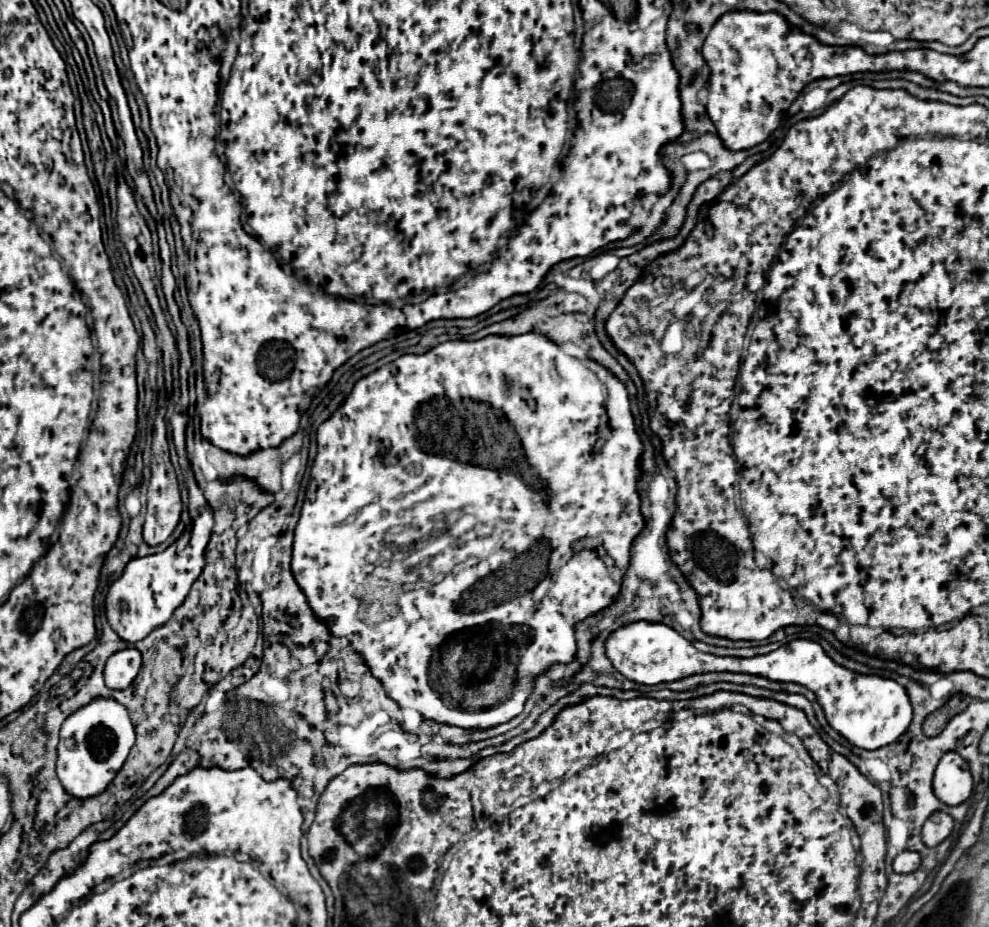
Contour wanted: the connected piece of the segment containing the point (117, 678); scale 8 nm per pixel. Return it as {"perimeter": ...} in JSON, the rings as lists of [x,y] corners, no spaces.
{"perimeter":[[[121,649],[105,663],[105,685],[109,689],[125,689],[137,677],[141,667],[141,653],[137,649]]]}

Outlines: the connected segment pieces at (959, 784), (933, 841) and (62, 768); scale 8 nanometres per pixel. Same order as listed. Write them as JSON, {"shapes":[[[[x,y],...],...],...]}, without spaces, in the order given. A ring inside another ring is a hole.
{"shapes":[[[[945,753],[935,769],[933,791],[945,805],[961,805],[973,791],[967,761],[959,753]]],[[[937,811],[923,823],[923,829],[921,829],[923,843],[927,847],[935,847],[951,833],[951,829],[953,829],[953,819],[947,813]]],[[[97,697],[93,699],[89,705],[81,707],[77,713],[69,715],[61,727],[61,739],[57,745],[57,775],[61,785],[65,787],[65,791],[73,797],[79,799],[87,799],[93,795],[99,795],[101,791],[105,791],[105,787],[111,783],[111,779],[115,777],[115,773],[121,769],[123,761],[129,755],[129,749],[135,743],[135,731],[133,725],[129,721],[129,713],[127,709],[119,703],[113,701],[111,697]]]]}

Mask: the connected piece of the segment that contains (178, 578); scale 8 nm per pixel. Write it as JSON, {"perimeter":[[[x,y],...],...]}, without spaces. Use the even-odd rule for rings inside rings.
{"perimeter":[[[173,413],[169,421],[171,421],[173,443],[175,443],[175,449],[179,455],[179,465],[185,471],[185,483],[189,487],[189,515],[193,521],[193,529],[191,529],[187,547],[177,551],[177,545],[173,543],[163,553],[131,559],[127,563],[127,567],[123,569],[121,577],[117,581],[113,581],[113,585],[109,587],[109,593],[105,597],[105,615],[107,615],[111,629],[127,643],[137,643],[137,641],[145,639],[153,629],[167,623],[169,617],[173,615],[173,611],[183,603],[193,581],[201,575],[201,571],[205,567],[205,545],[207,545],[211,529],[213,529],[211,507],[205,501],[205,495],[201,493],[201,489],[195,481],[195,475],[191,471],[191,465],[187,461],[185,427],[187,427],[189,417],[185,413]]]}

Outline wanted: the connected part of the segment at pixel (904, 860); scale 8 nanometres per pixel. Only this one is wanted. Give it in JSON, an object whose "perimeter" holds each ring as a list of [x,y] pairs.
{"perimeter":[[[901,851],[893,861],[893,869],[897,873],[913,873],[919,869],[919,865],[921,865],[921,857],[915,851]]]}

